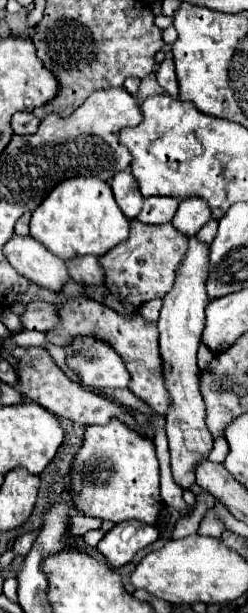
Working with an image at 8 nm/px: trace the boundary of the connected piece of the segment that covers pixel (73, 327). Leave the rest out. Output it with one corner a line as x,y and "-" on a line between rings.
77,297
77,299
67,299
61,307
57,305
59,311
59,323
57,327
53,327
51,331
47,331
49,341
53,345
69,345
77,335
79,337
97,337
99,341
109,343
113,349
117,349
117,355
121,355
123,363
127,363
127,371
131,375
129,381
129,389
141,397
143,401
147,401
159,415
165,415
169,409
169,393
163,385
163,373
161,373
161,357
159,357
159,333
157,333
157,325
151,321
145,321
141,315
133,315
133,317
123,317
115,311
111,311
109,307
93,301
93,299
85,299
85,297

